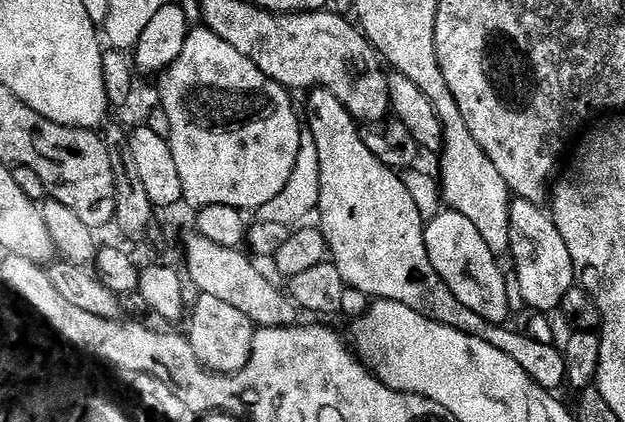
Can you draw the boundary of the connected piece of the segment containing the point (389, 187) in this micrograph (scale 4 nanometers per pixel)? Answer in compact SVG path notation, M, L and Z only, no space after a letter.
M315 88L308 93L308 96L309 120L307 116L307 126L315 138L315 150L319 150L319 186L321 187L321 197L317 203L317 212L319 213L319 217L321 216L319 227L321 231L325 233L325 240L329 244L331 262L339 270L339 274L343 274L346 285L355 290L363 290L363 294L367 294L369 297L376 298L377 300L399 302L403 306L407 306L411 310L423 314L429 320L439 322L443 326L451 326L455 330L459 330L468 336L479 338L483 342L495 346L495 350L503 350L503 354L507 354L507 358L515 358L515 362L519 362L519 366L523 366L523 370L540 388L557 390L560 384L564 385L566 383L565 353L556 343L544 344L535 338L531 338L524 331L512 332L509 326L505 324L492 324L491 322L487 322L487 318L479 318L479 314L475 314L475 310L470 310L467 306L463 306L463 302L459 302L459 298L455 298L455 294L447 286L447 282L444 278L437 273L435 266L431 262L431 258L427 254L427 246L425 245L425 226L427 222L419 214L419 206L415 206L415 198L411 198L411 194L407 190L404 179L402 179L394 169L389 168L383 162L379 162L379 158L375 158L375 154L371 154L371 150L367 150L367 142L363 142L358 121L353 119L353 115L347 110L347 106L343 106L343 102L339 102L339 98L335 98L335 94L331 94L325 88Z

